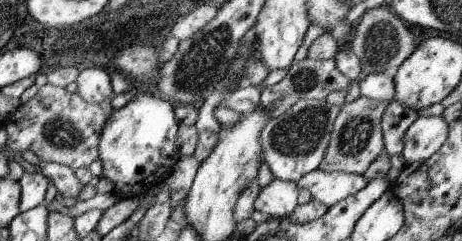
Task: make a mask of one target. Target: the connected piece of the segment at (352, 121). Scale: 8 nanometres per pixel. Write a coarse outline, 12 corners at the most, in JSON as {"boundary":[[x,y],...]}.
{"boundary":[[388,102],[342,104],[318,169],[362,176]]}

